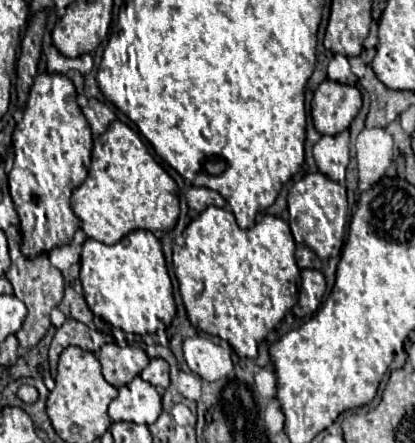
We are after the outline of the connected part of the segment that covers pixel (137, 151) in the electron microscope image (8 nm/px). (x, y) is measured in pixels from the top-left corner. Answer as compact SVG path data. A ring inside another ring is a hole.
M114 120L110 128L94 140L88 176L72 192L70 204L88 238L116 244L132 230L172 230L179 217L179 197L176 182L152 158L140 136L126 124Z

